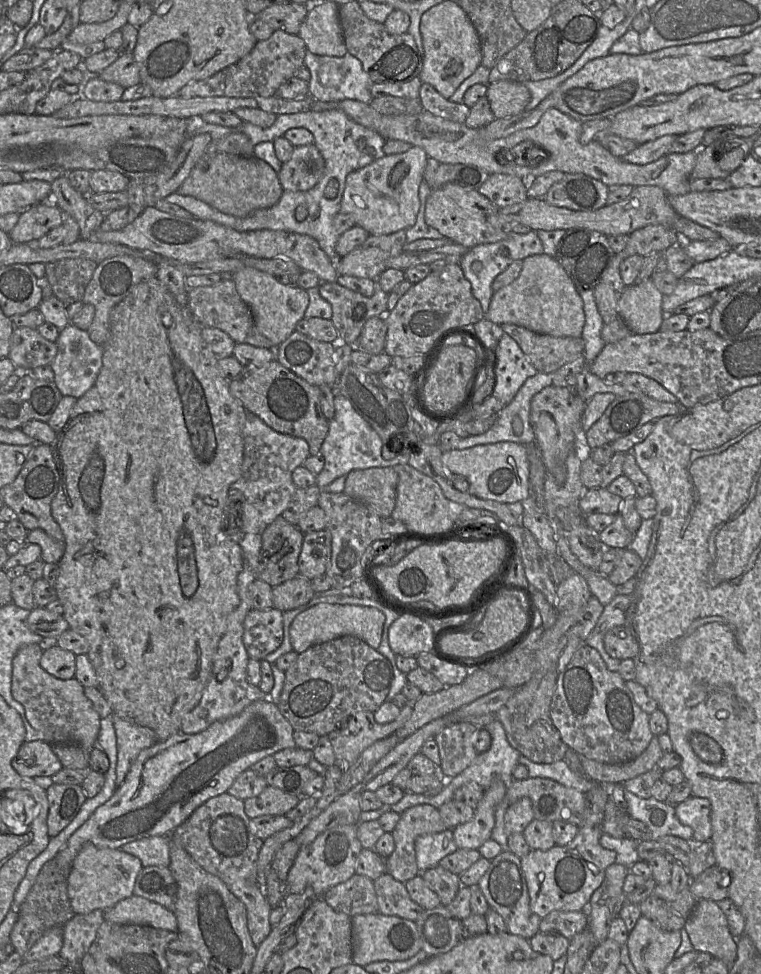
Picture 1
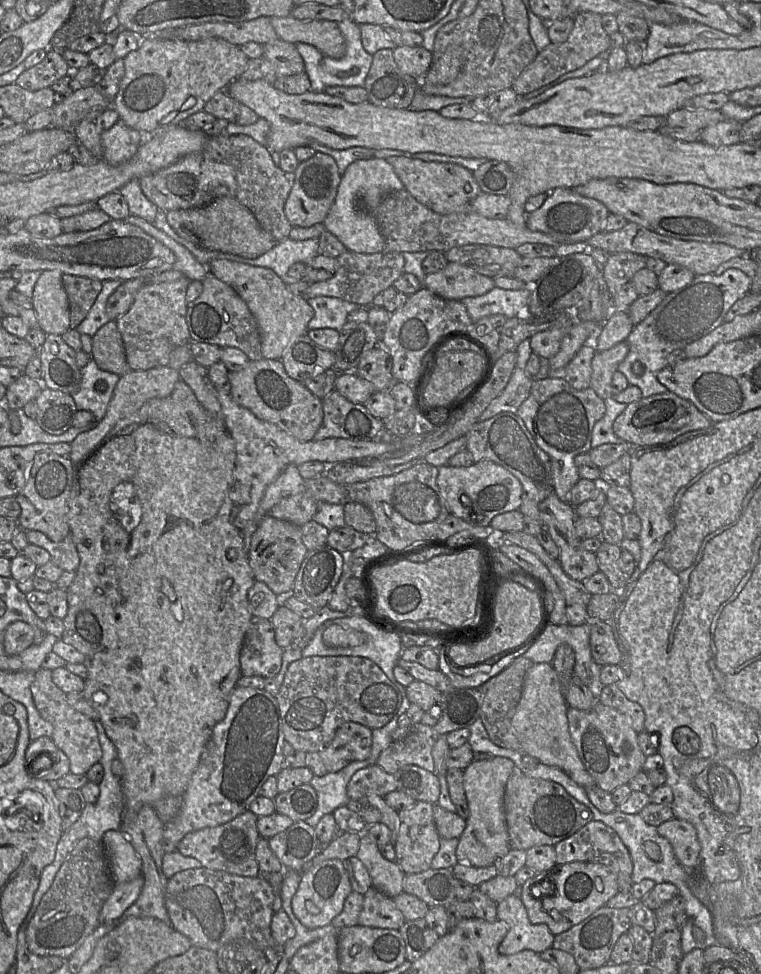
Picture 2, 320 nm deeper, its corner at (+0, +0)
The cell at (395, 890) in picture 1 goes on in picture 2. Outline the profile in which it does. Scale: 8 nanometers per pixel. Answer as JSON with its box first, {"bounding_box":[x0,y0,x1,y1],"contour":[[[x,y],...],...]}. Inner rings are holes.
{"bounding_box":[358,887,406,929],"contour":[[[370,887],[363,896],[364,900],[358,925],[372,928],[400,929],[406,922],[393,898],[386,896],[374,887]]]}

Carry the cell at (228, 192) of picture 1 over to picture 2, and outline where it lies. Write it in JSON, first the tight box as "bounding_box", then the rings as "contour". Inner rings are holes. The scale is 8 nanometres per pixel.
{"bounding_box":[166,196,279,258],"contour":[[[229,196],[216,198],[198,208],[170,210],[166,215],[168,223],[181,238],[201,249],[217,250],[244,258],[257,258],[279,243],[260,226],[246,206]]]}

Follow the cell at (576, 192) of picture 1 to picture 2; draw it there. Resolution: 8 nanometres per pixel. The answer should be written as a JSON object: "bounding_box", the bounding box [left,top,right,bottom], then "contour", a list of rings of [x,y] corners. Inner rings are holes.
{"bounding_box":[526,187,609,243],"contour":[[[559,187],[548,194],[540,208],[527,215],[526,226],[532,231],[551,236],[559,243],[586,242],[603,231],[609,214],[607,207],[600,201],[584,197],[573,189]]]}

